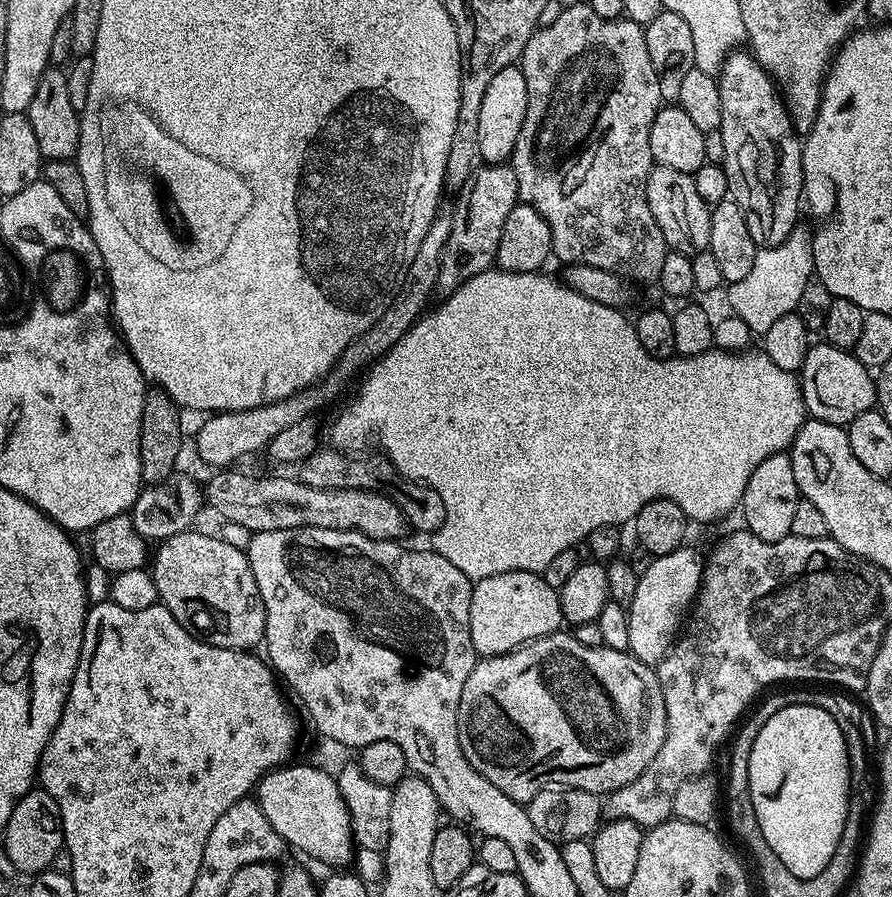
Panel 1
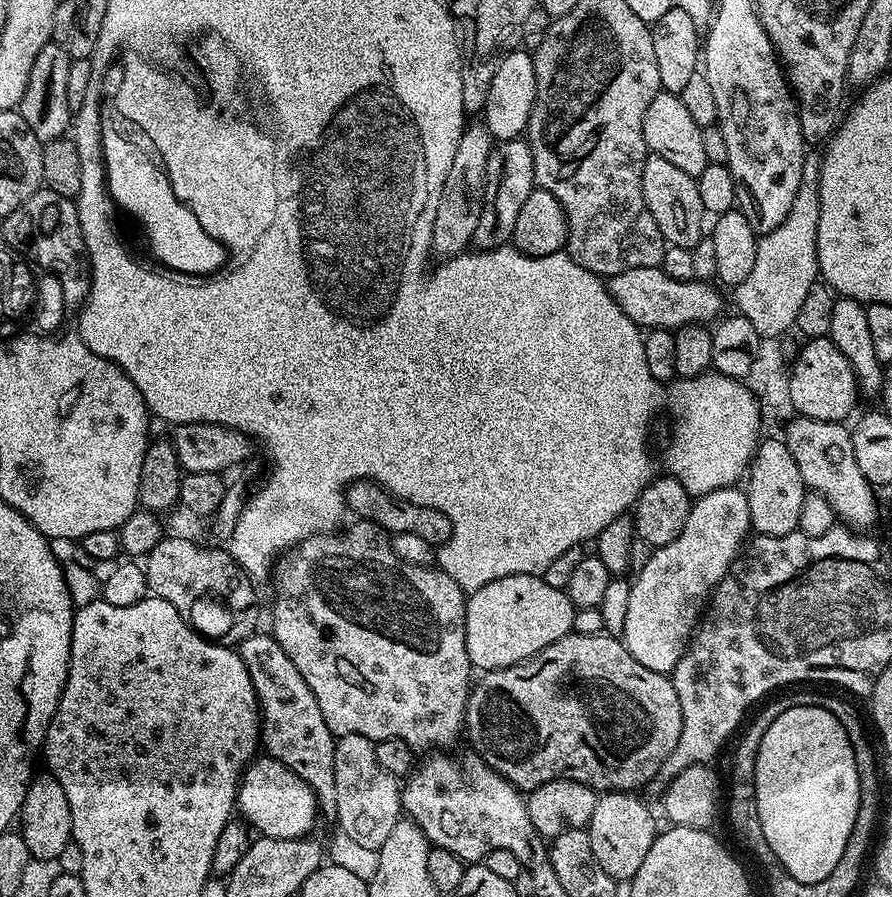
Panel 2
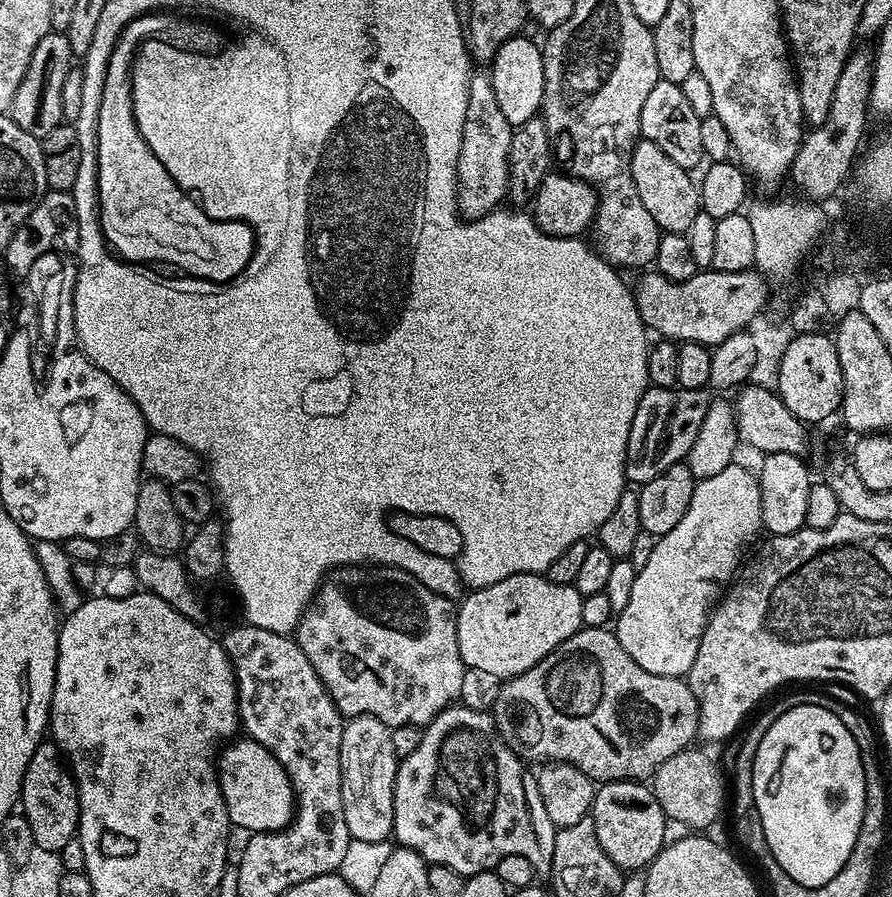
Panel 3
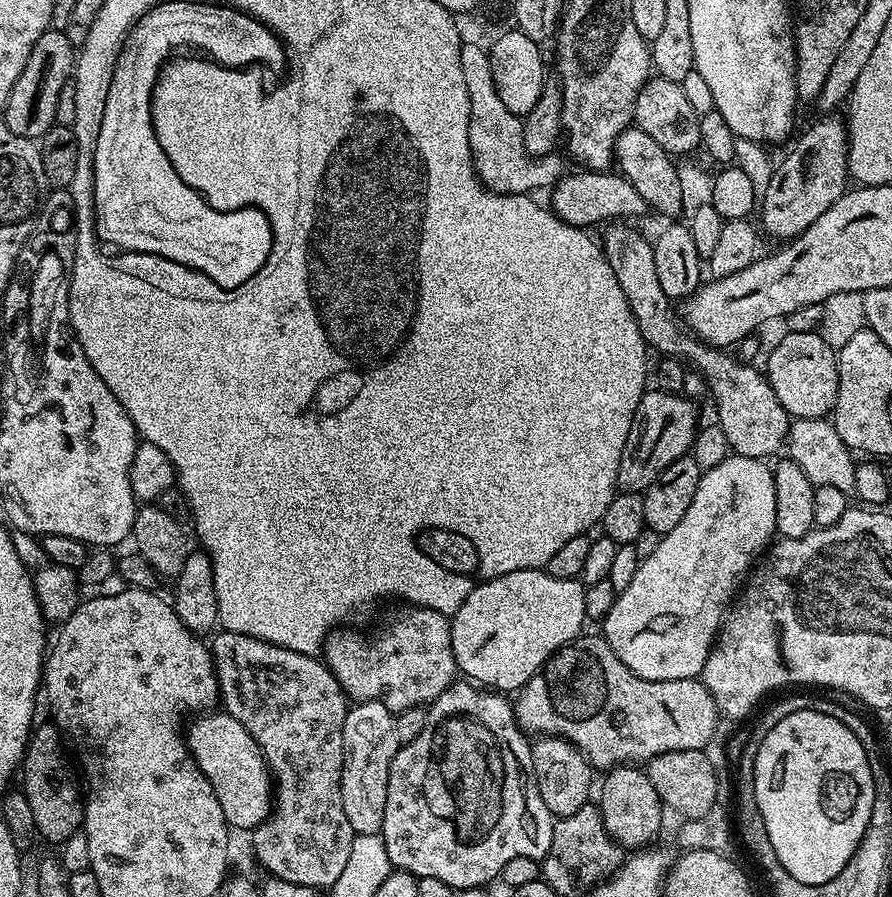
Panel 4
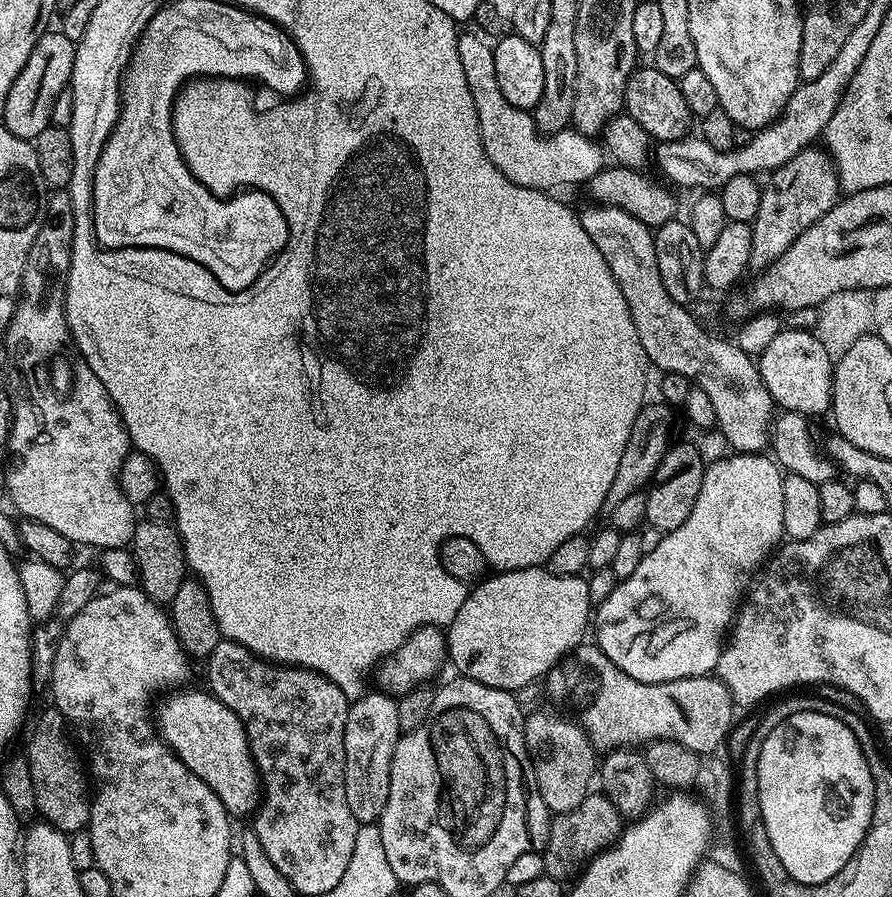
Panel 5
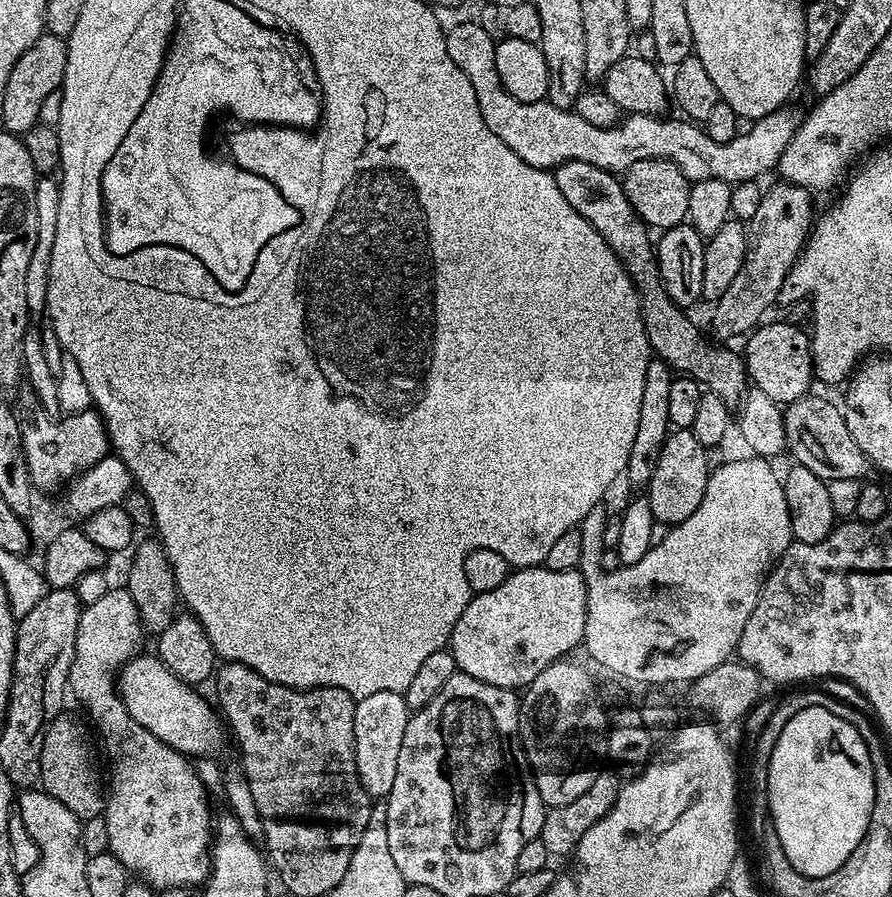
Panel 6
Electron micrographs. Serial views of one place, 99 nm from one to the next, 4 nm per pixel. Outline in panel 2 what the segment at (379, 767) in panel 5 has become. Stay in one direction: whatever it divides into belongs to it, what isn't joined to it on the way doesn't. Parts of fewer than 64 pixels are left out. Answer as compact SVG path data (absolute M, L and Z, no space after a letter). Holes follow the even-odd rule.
M349 734L339 737L334 750L334 786L338 793L336 799L335 823L339 831L346 833L370 850L379 850L386 842L390 830L402 818L401 781L391 776L378 762L376 745L362 734Z

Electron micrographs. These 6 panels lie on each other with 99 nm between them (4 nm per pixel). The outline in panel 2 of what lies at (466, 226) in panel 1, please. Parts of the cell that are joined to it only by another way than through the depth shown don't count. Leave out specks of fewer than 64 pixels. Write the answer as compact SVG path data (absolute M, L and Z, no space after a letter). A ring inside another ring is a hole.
M522 138L501 141L493 147L485 171L490 174L494 172L494 182L492 186L485 187L486 202L482 204L479 222L476 224L472 240L479 249L491 250L503 247L511 239L518 213L535 188L533 155L530 154L527 141Z

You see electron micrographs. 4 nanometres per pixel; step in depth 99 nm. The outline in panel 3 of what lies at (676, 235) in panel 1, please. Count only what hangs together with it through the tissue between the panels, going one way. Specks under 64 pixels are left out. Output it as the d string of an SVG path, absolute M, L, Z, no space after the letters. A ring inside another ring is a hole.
M643 138L637 140L632 157L630 170L634 178L634 186L638 190L638 198L642 198L642 206L654 217L654 222L661 233L687 233L690 222L702 210L700 207L700 189L693 173L687 168L678 166L654 142ZM693 176L693 180L692 180Z

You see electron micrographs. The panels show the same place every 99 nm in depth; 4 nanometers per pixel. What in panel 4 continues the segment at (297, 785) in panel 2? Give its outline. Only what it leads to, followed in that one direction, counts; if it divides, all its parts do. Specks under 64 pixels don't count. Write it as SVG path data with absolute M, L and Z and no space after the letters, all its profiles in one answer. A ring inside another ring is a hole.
M223 710L209 711L191 723L186 728L188 750L202 774L206 774L229 829L255 830L267 820L274 803L274 785L258 742L250 738L246 726L242 726L238 718Z

